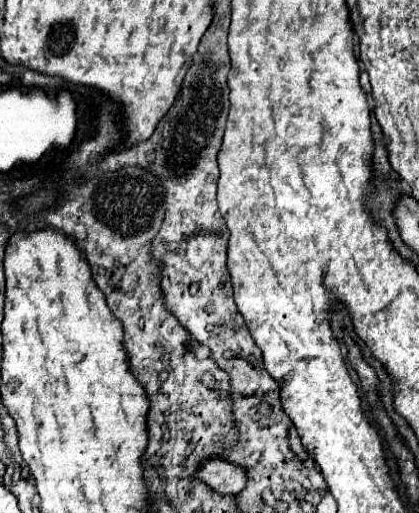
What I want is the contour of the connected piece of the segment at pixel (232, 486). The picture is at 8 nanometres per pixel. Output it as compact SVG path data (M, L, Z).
M223 459L203 461L197 467L195 477L219 495L239 493L245 487L245 471L241 471L241 467L235 467L233 463L227 463Z

